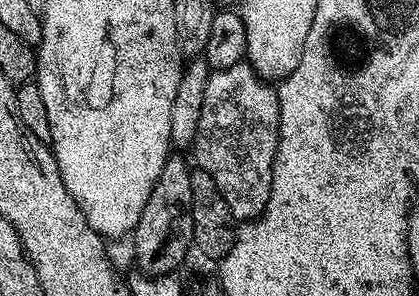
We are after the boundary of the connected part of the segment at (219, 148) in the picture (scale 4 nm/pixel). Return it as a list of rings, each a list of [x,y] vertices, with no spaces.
[[[247,60],[231,64],[231,68],[213,70],[207,80],[207,89],[203,92],[203,112],[199,115],[199,132],[195,136],[191,153],[197,157],[196,169],[207,172],[215,180],[215,188],[223,192],[227,208],[231,208],[234,219],[244,224],[259,218],[267,208],[271,196],[271,176],[273,161],[279,140],[279,100],[277,91],[255,72]]]

